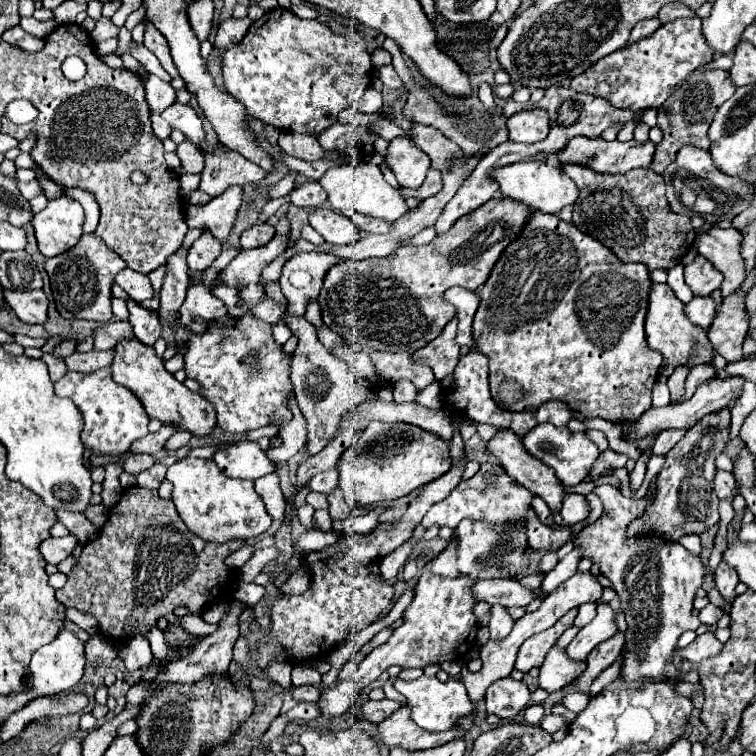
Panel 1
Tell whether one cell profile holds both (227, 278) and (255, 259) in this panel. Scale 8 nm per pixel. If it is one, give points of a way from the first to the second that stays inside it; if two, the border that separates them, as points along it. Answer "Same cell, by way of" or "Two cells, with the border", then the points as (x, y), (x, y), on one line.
Same cell, by way of (237, 266)

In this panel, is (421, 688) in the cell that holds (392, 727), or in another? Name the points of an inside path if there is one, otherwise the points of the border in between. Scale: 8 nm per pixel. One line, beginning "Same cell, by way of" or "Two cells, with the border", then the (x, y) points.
Two cells, with the border (407, 704), (411, 709), (411, 720), (414, 720), (417, 726), (429, 732), (444, 732), (455, 729), (457, 726)

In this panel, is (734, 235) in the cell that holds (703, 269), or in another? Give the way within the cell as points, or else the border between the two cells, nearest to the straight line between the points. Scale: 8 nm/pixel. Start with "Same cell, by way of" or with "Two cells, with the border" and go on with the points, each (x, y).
Two cells, with the border (699, 254), (707, 258), (716, 268), (716, 271), (719, 271), (720, 275), (724, 276), (720, 288)

